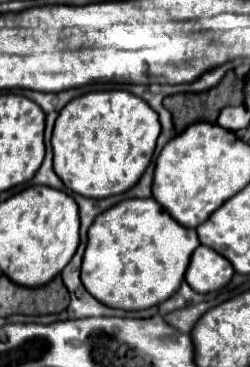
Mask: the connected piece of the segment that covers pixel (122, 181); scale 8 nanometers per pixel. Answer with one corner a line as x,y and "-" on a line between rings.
91,91
67,103
53,129
53,169
67,189
103,199
131,189
149,165
157,137
159,115
147,103
127,91

